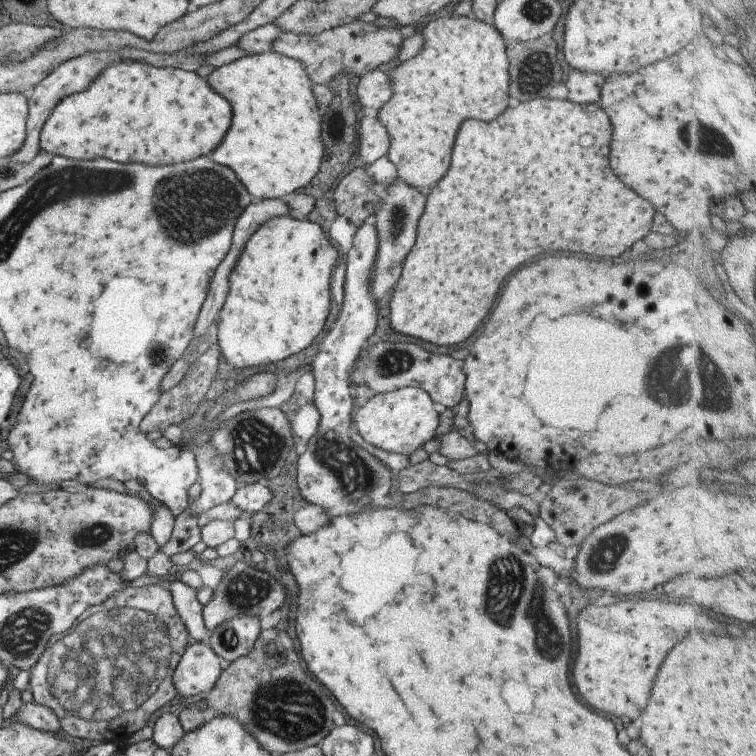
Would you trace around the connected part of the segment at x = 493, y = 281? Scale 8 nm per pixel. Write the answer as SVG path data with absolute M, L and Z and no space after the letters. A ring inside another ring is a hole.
M534 98L527 102L520 101L521 104L513 108L505 108L495 120L491 122L479 122L479 120L463 120L455 144L451 150L451 166L447 174L437 181L435 188L428 192L424 202L423 214L416 224L416 240L410 251L407 253L405 262L400 266L400 275L396 280L396 288L392 292L389 301L389 320L393 331L401 332L411 338L419 338L423 342L431 342L437 346L453 346L463 342L469 334L475 332L475 328L481 324L481 320L487 316L489 308L493 306L495 294L507 274L511 274L515 268L521 264L533 260L541 252L557 252L557 250L567 250L567 252L583 252L591 256L599 256L610 260L617 260L615 256L625 255L634 242L641 240L651 226L653 220L653 208L647 200L639 198L635 192L631 192L625 184L621 184L613 172L607 166L607 146L611 142L611 124L601 108L595 104L575 104L570 100L553 100L553 98Z

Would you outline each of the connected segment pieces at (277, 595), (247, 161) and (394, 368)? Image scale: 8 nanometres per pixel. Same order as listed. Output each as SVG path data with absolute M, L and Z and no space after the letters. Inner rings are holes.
M236 561L233 566L227 568L224 577L213 589L211 600L202 606L202 621L209 633L224 620L229 620L233 616L241 616L241 613L257 618L269 616L273 610L277 610L281 606L283 598L285 598L283 586L275 578L271 578L269 574L256 567Z
M275 51L244 55L228 64L214 68L207 84L221 98L227 98L231 124L227 136L211 152L211 160L230 168L251 198L278 199L289 192L305 188L320 168L323 149L320 137L320 113L313 98L310 80L300 62Z
M379 341L360 350L348 370L348 376L350 383L355 374L362 377L364 384L376 393L412 386L425 392L437 408L453 410L464 396L462 366L461 360L447 354L428 352L413 342Z

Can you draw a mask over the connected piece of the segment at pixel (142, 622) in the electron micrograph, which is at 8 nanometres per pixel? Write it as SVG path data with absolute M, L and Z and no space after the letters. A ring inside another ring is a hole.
M157 584L131 587L127 585L118 591L112 592L99 604L86 608L79 616L79 620L61 635L54 635L55 639L55 672L101 672L101 684L107 690L101 690L101 698L105 698L105 712L113 716L111 720L101 722L77 720L75 726L77 737L89 737L90 740L104 743L105 741L122 744L127 738L126 733L139 730L149 720L149 715L160 706L165 708L175 695L171 677L173 669L181 658L181 654L190 639L183 621L173 606L171 593Z

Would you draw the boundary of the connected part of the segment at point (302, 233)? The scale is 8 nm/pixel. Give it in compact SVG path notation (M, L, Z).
M287 214L267 219L265 222L257 225L256 229L247 237L235 264L228 272L226 295L221 308L218 310L215 324L209 338L217 343L217 346L219 346L218 351L221 356L225 358L225 362L227 362L231 368L248 369L255 368L255 366L267 366L267 364L271 364L271 362L283 360L283 358L287 358L287 356L291 356L291 354L295 354L295 352L299 352L306 346L309 346L309 344L313 342L315 336L319 334L329 310L330 274L331 269L337 262L337 258L338 253L336 249L329 244L320 226L317 223L308 221L307 218L294 219Z

